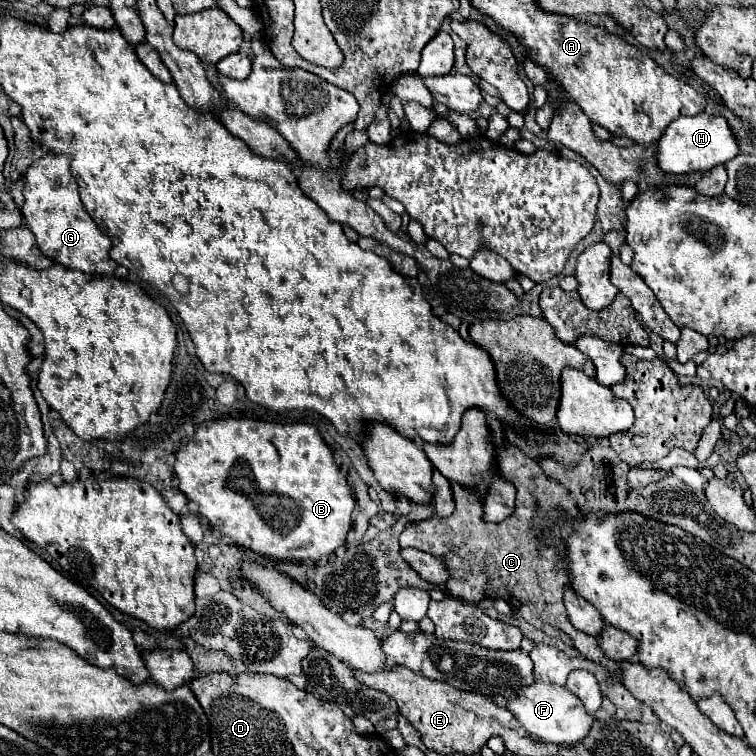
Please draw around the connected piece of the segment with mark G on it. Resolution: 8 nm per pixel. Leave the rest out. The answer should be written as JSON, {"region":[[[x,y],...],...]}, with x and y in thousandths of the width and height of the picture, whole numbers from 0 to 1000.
{"region":[[[61,202],[48,210],[32,229],[32,271],[29,284],[37,303],[45,308],[53,332],[69,340],[90,356],[103,356],[111,361],[148,364],[153,345],[146,340],[148,319],[116,284],[111,269],[103,258],[103,245],[93,231],[90,208]]]}

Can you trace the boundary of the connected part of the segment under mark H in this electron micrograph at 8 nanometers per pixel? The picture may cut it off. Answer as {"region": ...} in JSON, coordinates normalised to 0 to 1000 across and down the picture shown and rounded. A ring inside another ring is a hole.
{"region":[[[923,149],[915,155],[897,155],[889,160],[876,181],[868,187],[868,216],[878,229],[905,231],[913,226],[931,229],[952,216],[966,213],[976,205],[976,189],[963,168],[963,160],[952,152]]]}

